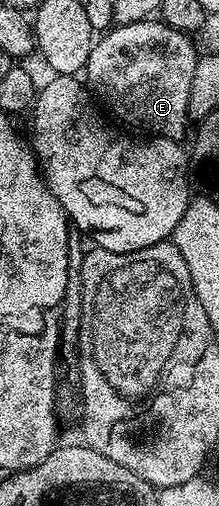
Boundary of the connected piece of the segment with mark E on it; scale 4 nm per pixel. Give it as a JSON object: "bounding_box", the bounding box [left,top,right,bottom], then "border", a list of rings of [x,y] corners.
{"bounding_box":[86,18,198,141],"border":[[[159,18],[116,24],[93,43],[86,69],[87,87],[99,99],[100,96],[104,99],[105,106],[121,120],[121,125],[129,124],[124,126],[132,130],[145,128],[145,133],[164,136],[168,140],[183,141],[188,124],[190,128],[190,82],[194,78],[194,66],[198,59],[198,51],[196,52],[192,45],[192,40],[189,33],[174,30]]]}

